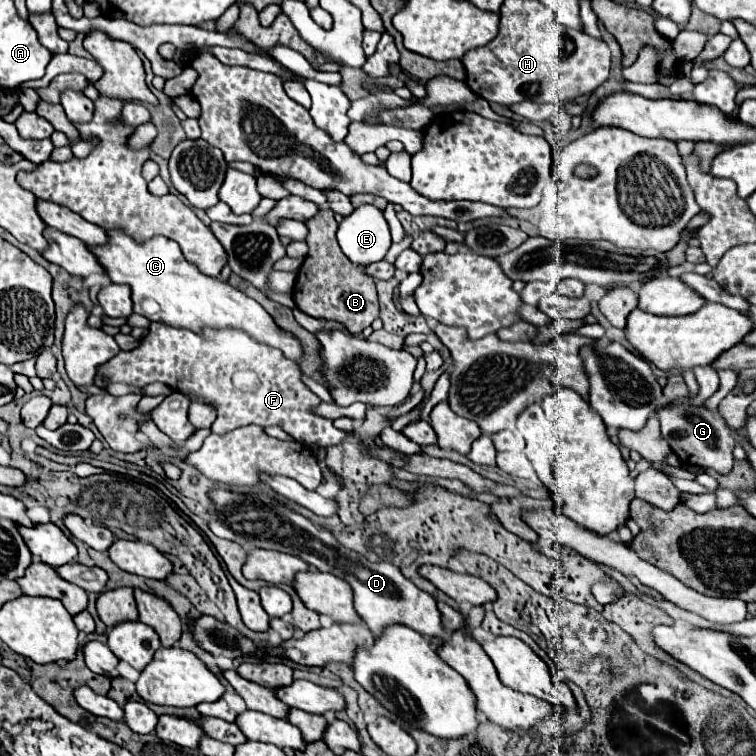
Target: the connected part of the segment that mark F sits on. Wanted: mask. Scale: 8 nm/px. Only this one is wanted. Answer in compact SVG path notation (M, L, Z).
M150 323L150 333L140 341L140 347L134 351L120 351L112 361L100 367L100 371L106 379L106 385L110 383L126 383L126 385L136 385L136 387L146 387L148 383L164 383L174 391L180 391L184 395L192 397L202 397L206 401L216 403L218 409L218 423L212 425L212 431L222 435L232 429L244 427L244 425L278 425L282 427L294 441L302 445L320 445L320 447L330 447L338 445L340 441L352 437L346 435L344 431L336 429L330 419L318 417L310 413L310 407L318 405L320 399L306 389L302 383L300 367L296 361L286 359L278 349L272 349L270 345L254 341L248 333L240 329L202 329L202 333L194 333L190 329L178 329L178 327L168 327L164 323Z

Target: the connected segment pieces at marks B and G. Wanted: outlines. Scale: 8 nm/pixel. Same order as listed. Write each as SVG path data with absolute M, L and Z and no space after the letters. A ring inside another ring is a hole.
M320 209L312 219L306 221L306 227L308 255L298 271L298 279L292 291L296 307L314 319L338 321L350 333L364 331L378 317L378 295L372 277L364 275L360 265L352 265L338 247L338 223L332 209Z
M688 395L688 397L676 399L670 405L658 409L656 417L660 421L664 439L668 441L668 445L672 447L672 451L678 455L678 459L682 463L708 467L718 473L728 473L732 469L732 465L734 465L732 451L734 451L736 441L732 437L732 431L730 431L726 419L718 411L710 411L704 403L694 405L692 397Z

